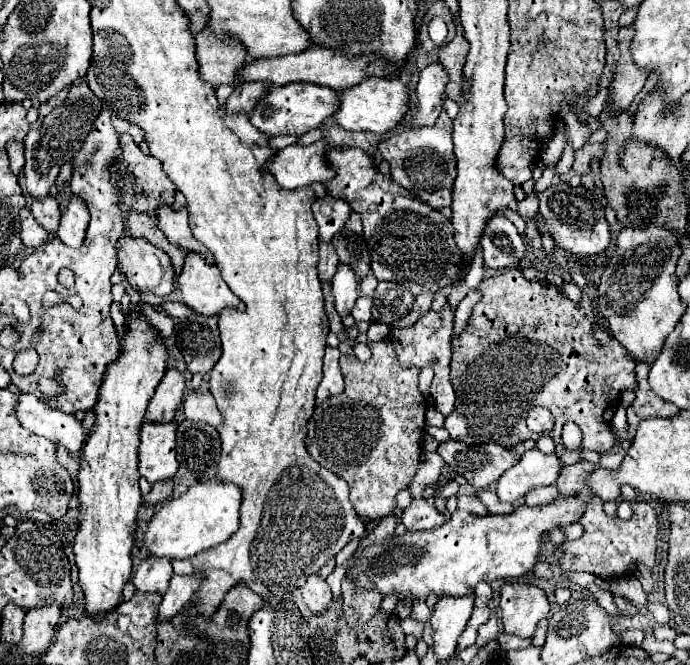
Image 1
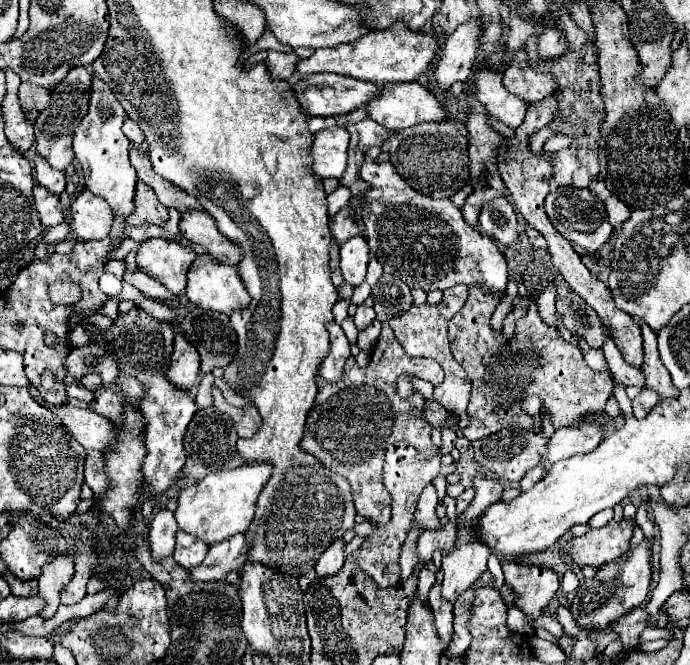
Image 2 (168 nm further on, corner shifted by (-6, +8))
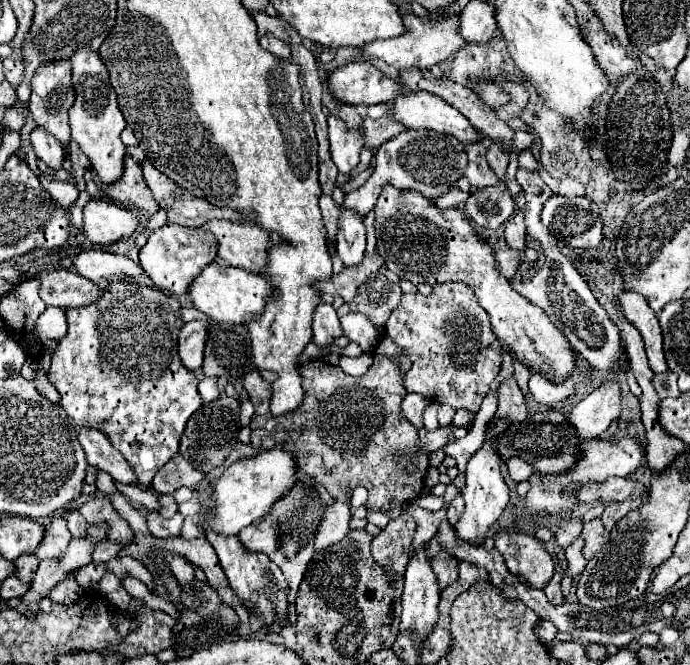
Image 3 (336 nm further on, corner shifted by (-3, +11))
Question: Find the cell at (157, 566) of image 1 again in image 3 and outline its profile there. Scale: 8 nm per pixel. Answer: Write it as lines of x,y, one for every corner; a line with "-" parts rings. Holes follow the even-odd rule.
161,495
161,497
159,497
159,503
161,503
161,507
157,509
157,513
159,513
163,519
171,519
171,517
177,513
177,503
175,503
173,495

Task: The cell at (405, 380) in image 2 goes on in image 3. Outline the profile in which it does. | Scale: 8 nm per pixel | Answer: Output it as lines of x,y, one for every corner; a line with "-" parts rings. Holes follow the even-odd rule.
465,283
435,285
429,297
405,293
401,305
387,319
385,333
405,349
413,363
405,373
405,391
419,393
455,411
465,409
473,417
477,415
481,401
499,373
501,355
499,341
489,325
489,315

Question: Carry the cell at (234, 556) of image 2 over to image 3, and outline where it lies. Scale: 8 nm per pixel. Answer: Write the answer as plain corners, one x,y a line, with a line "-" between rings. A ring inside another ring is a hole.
265,519
259,525
249,525
239,531
239,541
249,553
273,553
277,549
277,527

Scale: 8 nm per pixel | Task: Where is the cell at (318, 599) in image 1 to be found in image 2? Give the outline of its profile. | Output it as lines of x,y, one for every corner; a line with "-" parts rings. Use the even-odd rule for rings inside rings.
340,538
340,540
334,540
326,552
320,556
320,560
316,562
316,574
322,574
322,576
328,576
328,574
336,574
342,564
344,564
344,548
346,548
346,542

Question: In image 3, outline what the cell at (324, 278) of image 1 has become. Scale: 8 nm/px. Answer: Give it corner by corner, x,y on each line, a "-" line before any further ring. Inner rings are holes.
405,129
375,151
375,173
363,187
345,195
341,209
353,211
361,219
365,219
373,211
381,189
387,183
393,183
397,189
419,191
427,199
437,199
451,187
455,187
455,183
465,175
465,169
467,153
461,141
447,133
437,133
429,129

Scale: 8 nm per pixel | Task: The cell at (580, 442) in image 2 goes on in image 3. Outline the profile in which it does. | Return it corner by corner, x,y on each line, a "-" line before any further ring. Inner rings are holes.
607,381
599,389
591,391
585,399
575,403
567,421
575,431
577,441
595,439
619,417
621,413
621,389
617,383

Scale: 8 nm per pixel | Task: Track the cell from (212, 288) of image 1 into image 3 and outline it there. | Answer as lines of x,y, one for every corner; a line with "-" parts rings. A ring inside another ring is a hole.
209,263
189,285
189,295
193,299
193,305
205,315
209,315
213,321
243,325
261,315
261,309
265,307
265,297
271,295
271,285
269,281
265,281
263,275
231,265

